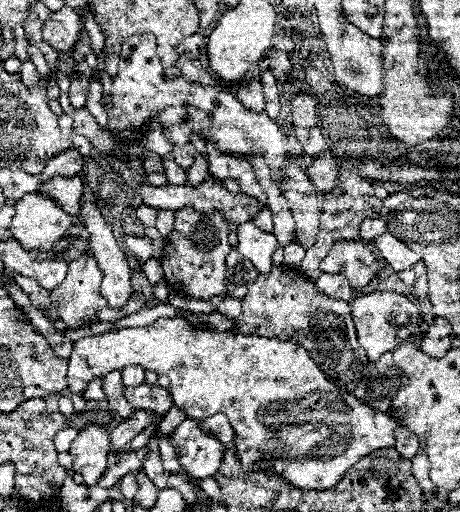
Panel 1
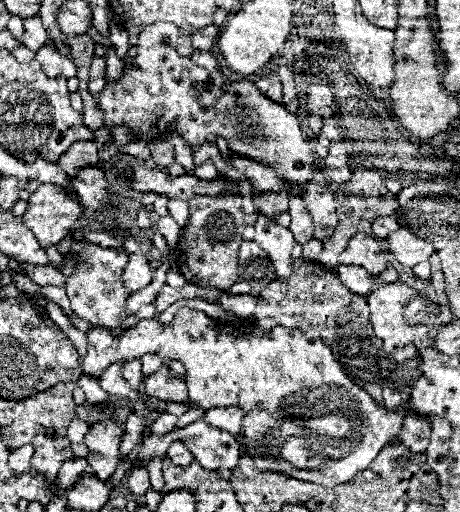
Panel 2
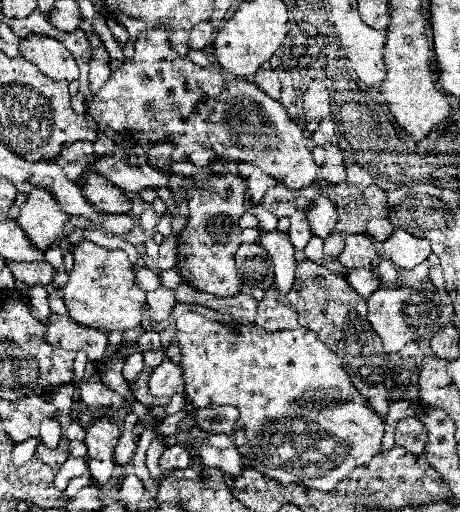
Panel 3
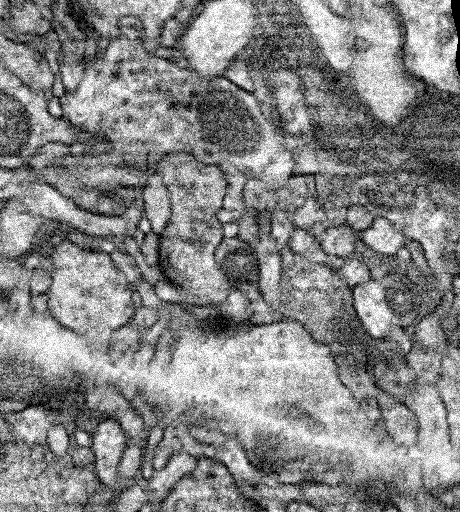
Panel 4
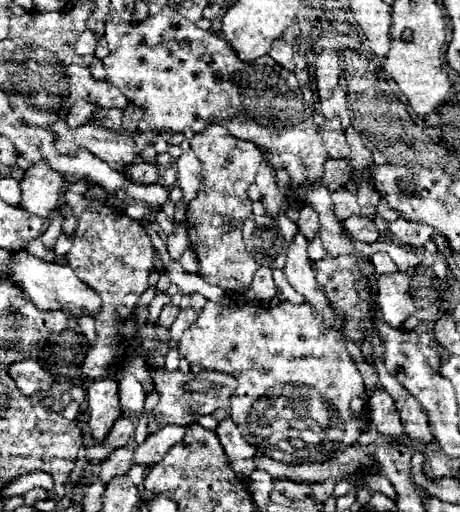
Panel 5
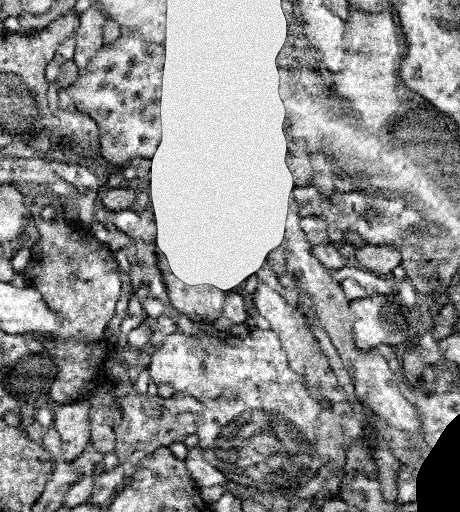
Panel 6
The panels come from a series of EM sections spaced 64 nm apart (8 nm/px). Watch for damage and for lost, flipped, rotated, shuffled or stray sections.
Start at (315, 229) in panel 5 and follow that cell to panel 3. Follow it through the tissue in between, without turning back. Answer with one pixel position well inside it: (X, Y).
(300, 234)

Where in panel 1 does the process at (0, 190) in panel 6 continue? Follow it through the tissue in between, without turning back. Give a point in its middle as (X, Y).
(39, 224)

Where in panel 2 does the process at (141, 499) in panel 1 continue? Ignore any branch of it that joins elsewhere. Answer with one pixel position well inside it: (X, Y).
(155, 464)

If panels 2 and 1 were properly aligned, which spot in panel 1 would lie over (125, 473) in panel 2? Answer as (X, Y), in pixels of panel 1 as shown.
(110, 482)

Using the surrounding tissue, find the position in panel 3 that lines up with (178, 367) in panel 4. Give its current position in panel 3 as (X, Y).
(190, 367)

